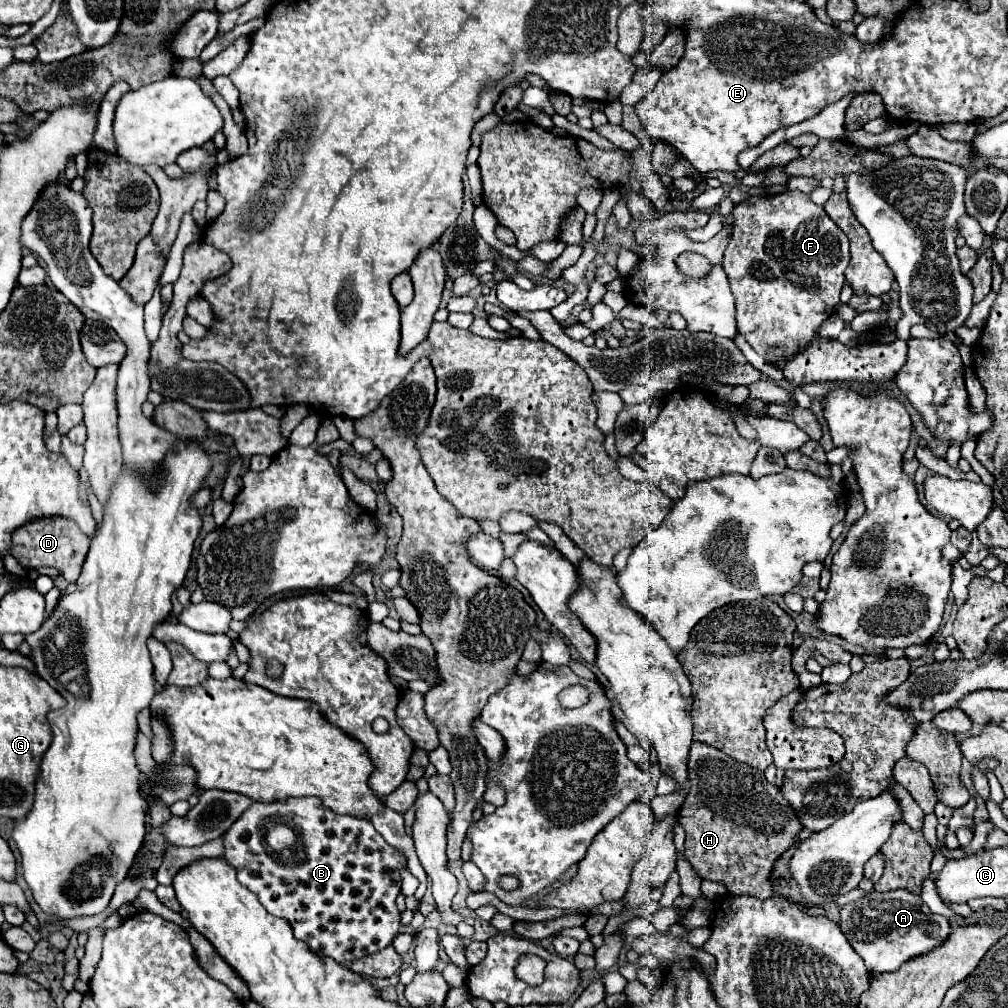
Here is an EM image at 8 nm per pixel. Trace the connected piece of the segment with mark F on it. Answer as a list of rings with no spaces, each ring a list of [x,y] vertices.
[[[787,190],[773,198],[751,196],[745,202],[735,204],[733,218],[735,226],[725,250],[723,268],[737,306],[737,330],[759,356],[779,348],[781,358],[787,360],[805,342],[809,344],[813,340],[819,326],[839,306],[839,294],[845,282],[843,272],[849,264],[849,240],[843,230],[831,222],[823,206],[815,204],[809,194],[799,190]]]

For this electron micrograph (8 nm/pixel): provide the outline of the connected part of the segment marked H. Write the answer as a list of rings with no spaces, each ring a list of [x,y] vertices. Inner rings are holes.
[[[693,742],[691,746],[689,782],[691,792],[687,794],[679,810],[679,822],[687,834],[683,854],[691,862],[693,870],[699,874],[701,880],[723,884],[729,896],[747,894],[755,898],[769,898],[769,872],[773,868],[773,862],[793,844],[795,834],[801,830],[801,826],[797,826],[797,816],[793,814],[793,808],[789,806],[789,802],[785,802],[785,798],[781,798],[781,790],[777,786],[771,786],[759,770],[743,766],[741,762],[703,742]]]

